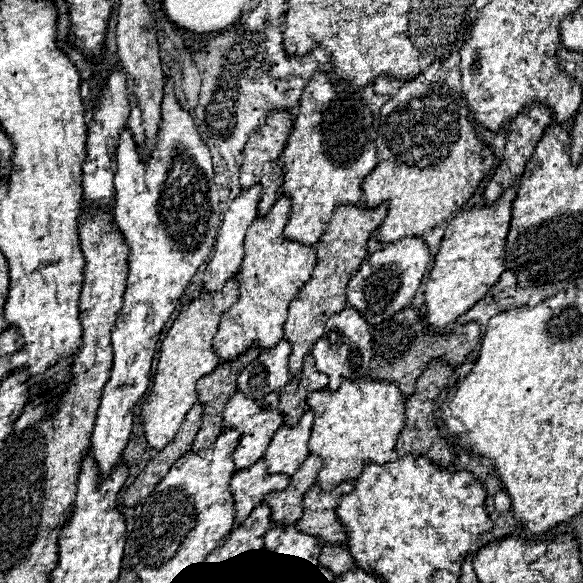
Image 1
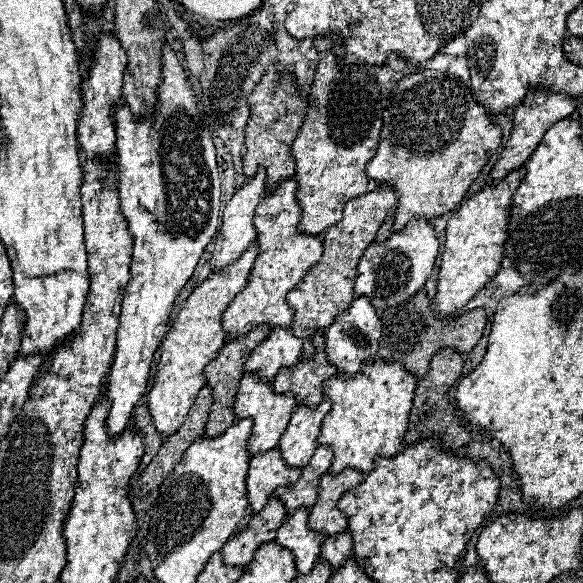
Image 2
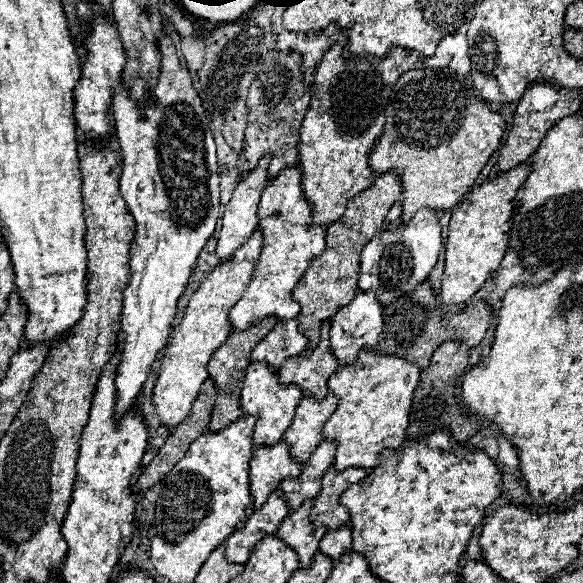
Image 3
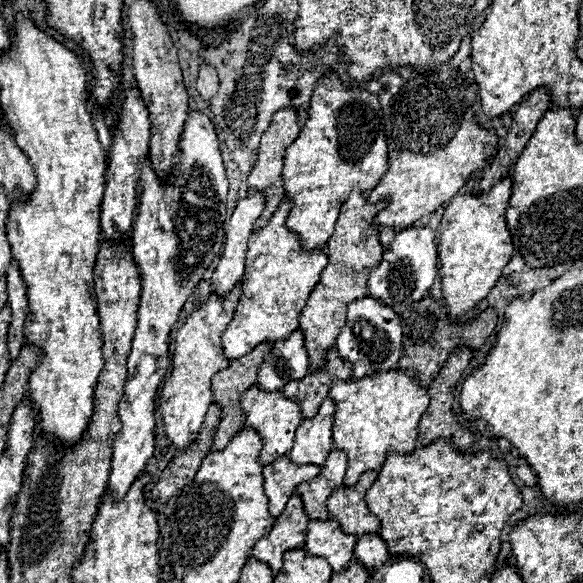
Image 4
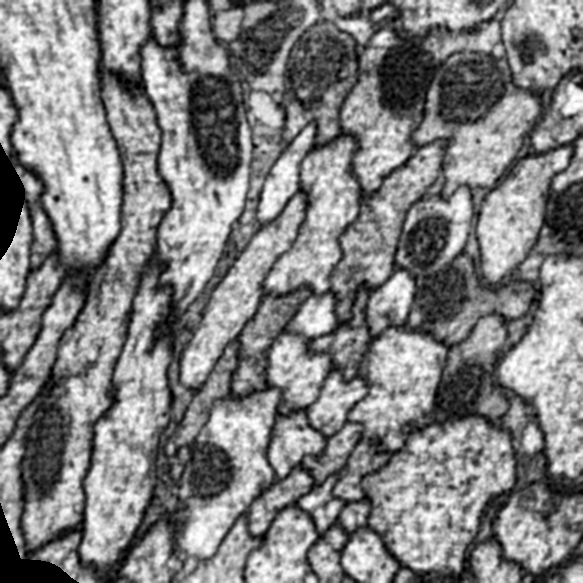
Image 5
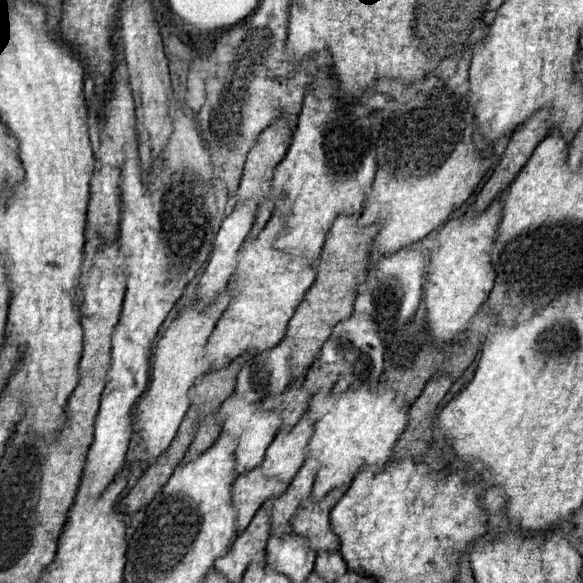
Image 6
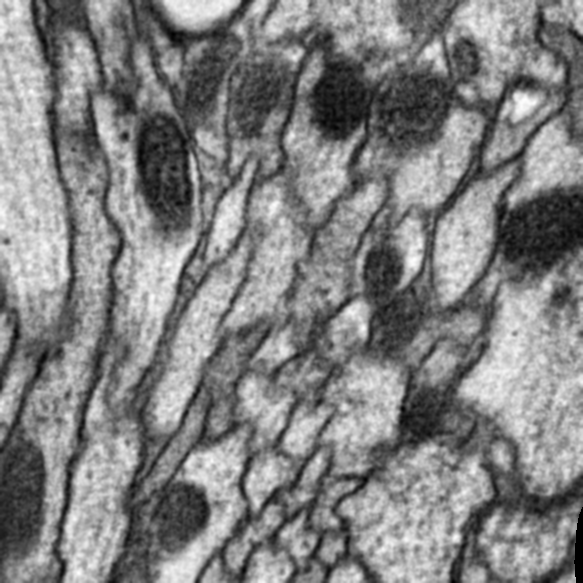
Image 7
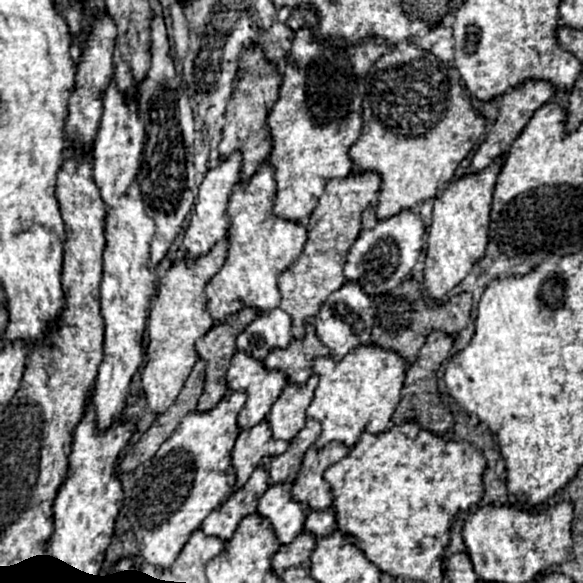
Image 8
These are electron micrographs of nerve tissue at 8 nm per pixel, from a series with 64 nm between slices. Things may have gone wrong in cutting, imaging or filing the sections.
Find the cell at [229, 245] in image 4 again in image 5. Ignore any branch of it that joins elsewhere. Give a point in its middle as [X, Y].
[283, 181]

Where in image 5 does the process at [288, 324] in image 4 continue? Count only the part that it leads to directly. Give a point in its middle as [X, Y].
[334, 193]

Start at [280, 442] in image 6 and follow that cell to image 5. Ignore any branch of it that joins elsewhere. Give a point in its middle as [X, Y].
[328, 415]

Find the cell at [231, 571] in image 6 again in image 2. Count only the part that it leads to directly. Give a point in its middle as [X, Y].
[238, 552]

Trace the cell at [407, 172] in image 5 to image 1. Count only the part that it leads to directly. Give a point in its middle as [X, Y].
[343, 248]

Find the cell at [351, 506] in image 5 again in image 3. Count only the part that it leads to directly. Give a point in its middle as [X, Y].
[337, 542]

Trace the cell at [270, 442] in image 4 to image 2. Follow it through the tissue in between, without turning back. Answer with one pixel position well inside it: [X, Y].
[256, 400]

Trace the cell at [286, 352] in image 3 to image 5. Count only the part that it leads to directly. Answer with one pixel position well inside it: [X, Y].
[318, 316]

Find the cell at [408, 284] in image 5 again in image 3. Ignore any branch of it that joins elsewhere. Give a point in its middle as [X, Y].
[357, 327]

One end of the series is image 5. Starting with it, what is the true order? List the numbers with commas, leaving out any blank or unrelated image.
5, 7, 3, 2, 8, 1, 6, 4

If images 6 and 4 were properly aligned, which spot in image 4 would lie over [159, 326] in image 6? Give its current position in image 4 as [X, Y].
[180, 312]

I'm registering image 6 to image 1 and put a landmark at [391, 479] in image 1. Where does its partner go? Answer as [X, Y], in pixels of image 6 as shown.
[387, 477]

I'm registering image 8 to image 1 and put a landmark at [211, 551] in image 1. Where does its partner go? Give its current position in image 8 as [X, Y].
[206, 521]

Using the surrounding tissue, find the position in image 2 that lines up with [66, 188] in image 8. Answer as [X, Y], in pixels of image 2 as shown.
[91, 229]

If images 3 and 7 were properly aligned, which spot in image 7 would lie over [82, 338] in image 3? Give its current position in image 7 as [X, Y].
[70, 358]

